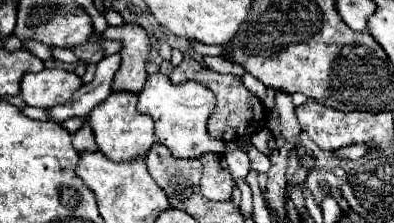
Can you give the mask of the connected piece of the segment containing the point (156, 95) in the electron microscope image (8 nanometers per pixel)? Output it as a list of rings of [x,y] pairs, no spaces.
[[[151,74],[139,94],[137,110],[147,114],[155,122],[155,142],[169,148],[175,158],[199,158],[205,152],[223,152],[223,142],[213,140],[207,132],[207,120],[215,106],[211,90],[199,86],[197,82],[185,82],[183,86],[173,86],[167,76]]]

